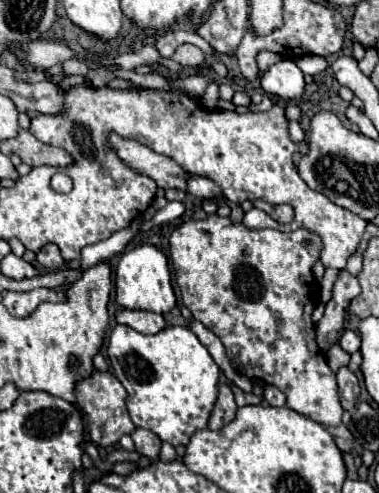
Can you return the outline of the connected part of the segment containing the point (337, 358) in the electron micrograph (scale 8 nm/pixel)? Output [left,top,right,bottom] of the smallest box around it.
[326,343,350,373]

